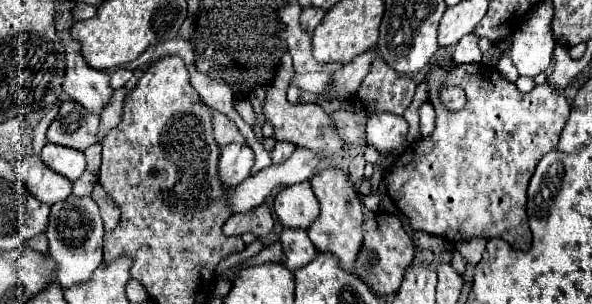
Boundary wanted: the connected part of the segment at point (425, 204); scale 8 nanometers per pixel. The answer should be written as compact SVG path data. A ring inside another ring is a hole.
M458 65L458 67L452 67L450 71L442 69L442 67L432 67L424 79L424 83L428 85L428 95L430 95L430 103L434 105L436 109L436 127L432 131L432 135L428 137L420 137L418 141L414 141L410 145L408 151L404 151L398 161L394 161L394 165L390 167L390 171L386 173L386 179L382 181L390 199L396 203L396 207L406 215L406 219L410 221L412 229L414 231L426 231L430 235L436 235L436 237L442 237L444 241L448 243L460 243L460 241L470 241L474 237L482 237L482 239L494 239L494 237L500 237L504 239L510 247L518 249L518 251L528 251L530 249L530 243L532 243L532 233L530 233L530 227L528 227L528 215L526 215L526 189L528 189L528 183L530 183L530 177L532 173L536 171L536 165L540 163L540 159L552 151L556 145L558 145L558 139L560 139L560 133L568 121L568 115L570 115L570 103L564 95L562 89L554 89L550 83L542 83L542 85L536 85L530 93L520 93L518 87L510 81L506 81L496 67L486 67L486 65ZM440 83L458 83L464 87L466 91L466 107L458 113L450 113L438 99L438 89L440 89Z

